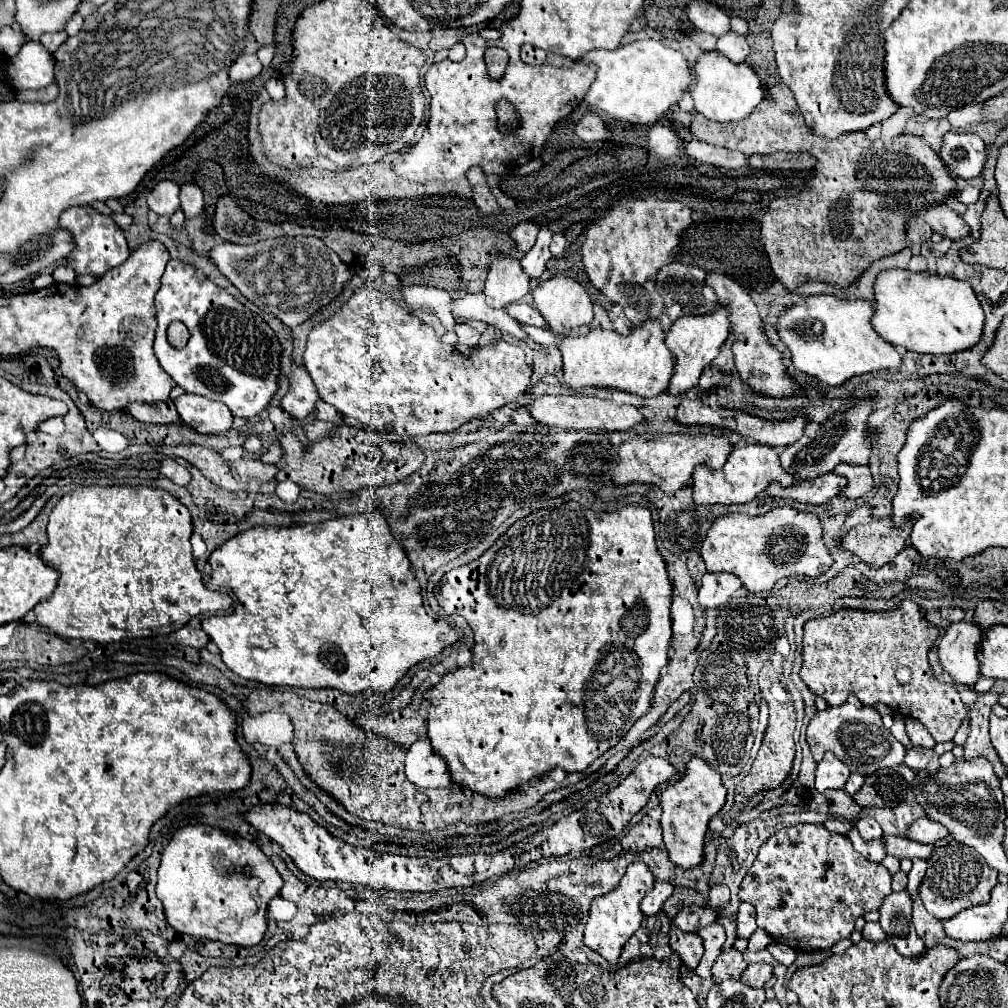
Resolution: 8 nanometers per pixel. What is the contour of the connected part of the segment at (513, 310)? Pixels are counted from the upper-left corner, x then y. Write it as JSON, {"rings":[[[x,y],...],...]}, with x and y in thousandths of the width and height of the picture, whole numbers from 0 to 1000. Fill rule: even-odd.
{"rings":[[[508,301],[502,305],[502,311],[520,322],[530,322],[530,324],[542,322],[540,314],[528,303],[522,303],[522,301]]]}

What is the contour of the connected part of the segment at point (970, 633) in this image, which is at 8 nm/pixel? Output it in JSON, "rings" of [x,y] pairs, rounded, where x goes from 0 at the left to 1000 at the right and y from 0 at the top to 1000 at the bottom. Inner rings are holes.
{"rings":[[[954,614],[944,618],[931,640],[931,652],[937,666],[942,668],[946,678],[966,682],[970,674],[970,654],[968,646],[974,636],[976,624],[964,614]]]}

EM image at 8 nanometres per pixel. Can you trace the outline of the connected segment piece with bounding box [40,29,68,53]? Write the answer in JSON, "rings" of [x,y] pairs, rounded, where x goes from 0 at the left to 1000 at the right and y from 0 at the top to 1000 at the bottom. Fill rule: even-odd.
{"rings":[[[62,29],[62,31],[56,31],[56,33],[44,33],[42,37],[40,37],[40,43],[50,51],[50,53],[54,53],[63,41],[65,41],[65,31]]]}

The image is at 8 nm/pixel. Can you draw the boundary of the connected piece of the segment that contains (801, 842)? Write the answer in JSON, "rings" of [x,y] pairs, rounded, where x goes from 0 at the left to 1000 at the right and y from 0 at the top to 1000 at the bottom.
{"rings":[[[786,818],[768,826],[756,840],[754,846],[740,866],[734,878],[734,894],[748,898],[752,906],[752,920],[762,924],[774,936],[790,943],[823,941],[827,936],[841,932],[847,924],[847,914],[859,904],[869,904],[883,882],[885,868],[877,858],[867,856],[847,844],[845,834],[839,828],[821,826],[815,818]]]}

